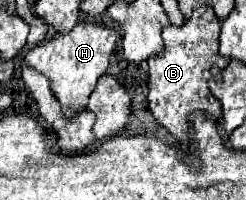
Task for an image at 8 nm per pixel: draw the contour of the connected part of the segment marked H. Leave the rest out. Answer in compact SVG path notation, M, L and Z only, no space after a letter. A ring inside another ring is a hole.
M78 22L70 32L62 34L56 32L50 40L44 40L36 46L32 46L24 60L34 70L42 72L52 82L52 92L62 104L62 110L68 112L68 116L76 114L78 110L86 108L86 100L90 92L96 86L96 80L106 72L110 54L118 42L120 34L114 28L100 26L96 22Z

